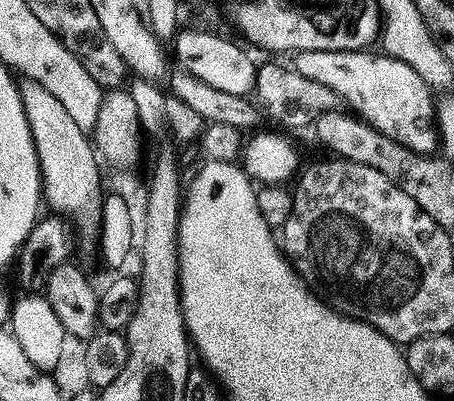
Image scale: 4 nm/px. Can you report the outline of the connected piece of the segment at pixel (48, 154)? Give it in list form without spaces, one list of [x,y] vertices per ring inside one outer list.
[[[26,81],[21,86],[22,102],[32,127],[32,139],[42,168],[42,192],[47,206],[55,214],[71,222],[87,221],[94,227],[101,226],[104,192],[102,193],[102,169],[99,154],[91,138],[72,120],[72,115],[61,106],[50,91],[44,91],[40,83]]]

